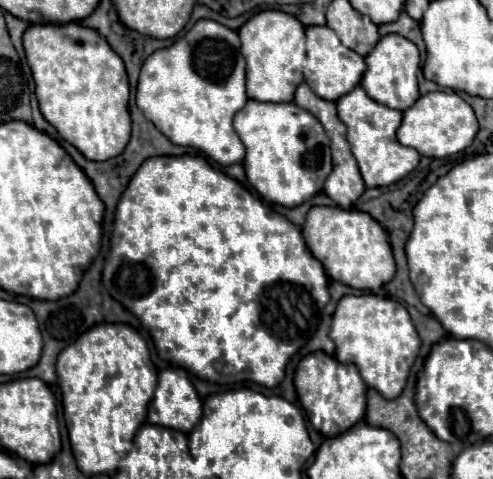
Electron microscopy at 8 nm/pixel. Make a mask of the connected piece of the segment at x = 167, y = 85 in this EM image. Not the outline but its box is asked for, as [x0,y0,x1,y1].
[136,20,248,166]

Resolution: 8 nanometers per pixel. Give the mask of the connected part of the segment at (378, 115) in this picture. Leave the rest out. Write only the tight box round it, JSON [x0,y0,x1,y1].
[336,86,420,188]

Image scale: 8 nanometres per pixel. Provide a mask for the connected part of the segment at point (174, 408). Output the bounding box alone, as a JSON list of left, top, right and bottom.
[148,366,202,434]

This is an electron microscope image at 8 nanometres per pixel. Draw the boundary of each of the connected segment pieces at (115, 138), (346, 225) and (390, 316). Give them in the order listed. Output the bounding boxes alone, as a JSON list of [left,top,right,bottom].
[[24,22,130,160],[302,206,396,292],[330,294,420,398]]

